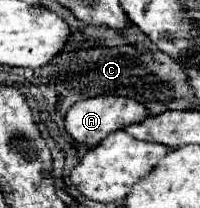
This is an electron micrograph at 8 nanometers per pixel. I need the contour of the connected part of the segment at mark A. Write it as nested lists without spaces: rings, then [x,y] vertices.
[[[97,96],[97,98],[87,98],[87,100],[81,100],[77,102],[69,112],[67,112],[67,118],[65,118],[65,128],[67,132],[81,144],[87,144],[87,146],[97,146],[99,142],[103,142],[111,132],[115,130],[121,130],[125,126],[131,126],[131,124],[137,124],[137,122],[143,122],[145,118],[149,116],[149,110],[133,100],[133,98],[121,98],[121,96]]]

